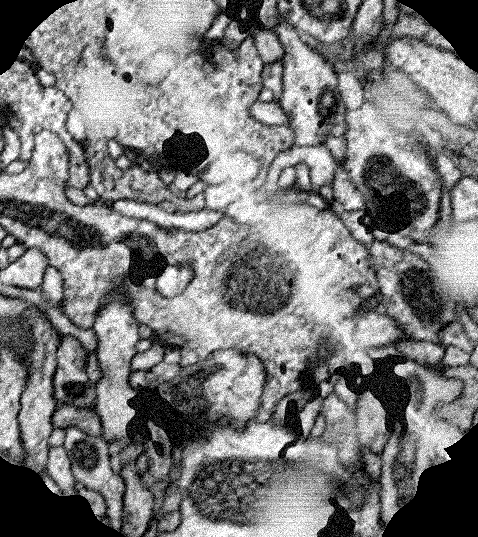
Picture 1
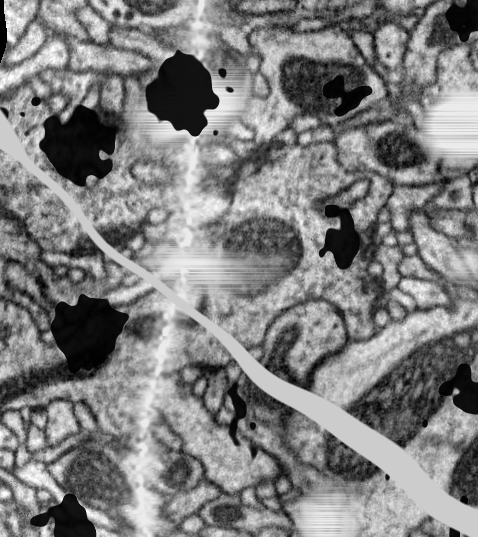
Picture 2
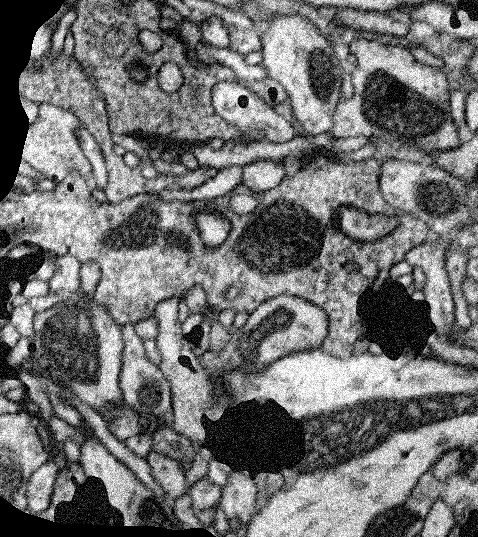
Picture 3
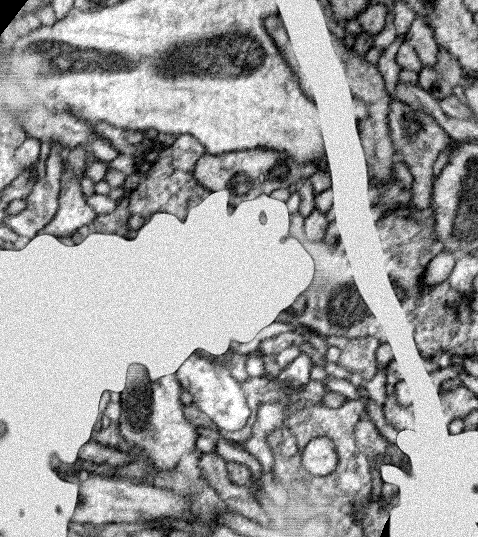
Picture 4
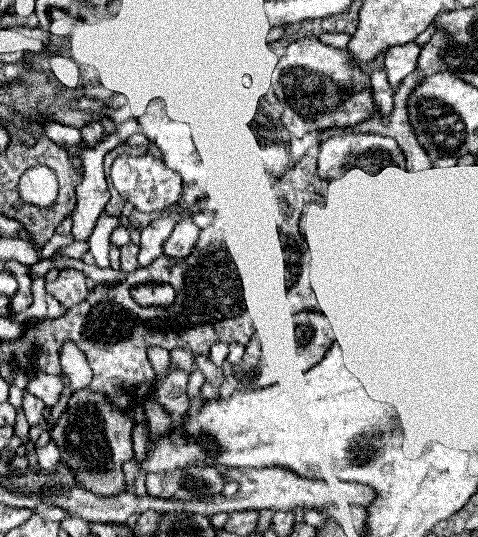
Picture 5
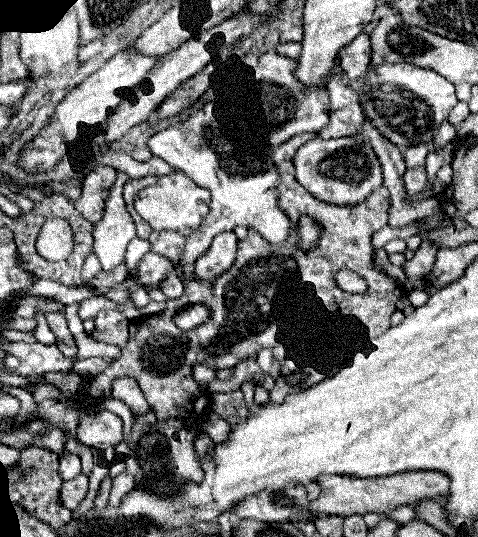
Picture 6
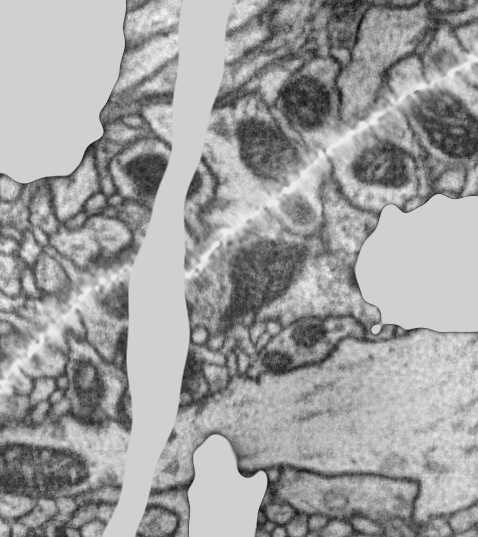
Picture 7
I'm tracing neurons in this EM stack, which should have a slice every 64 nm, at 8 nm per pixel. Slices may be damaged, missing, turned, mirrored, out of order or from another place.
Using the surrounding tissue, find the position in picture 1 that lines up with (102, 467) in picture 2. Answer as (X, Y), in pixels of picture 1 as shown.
(32, 326)

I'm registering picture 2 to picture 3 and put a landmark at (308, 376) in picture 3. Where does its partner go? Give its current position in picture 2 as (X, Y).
(344, 366)

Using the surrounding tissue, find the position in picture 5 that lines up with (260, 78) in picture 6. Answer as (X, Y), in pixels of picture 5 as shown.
(302, 60)

